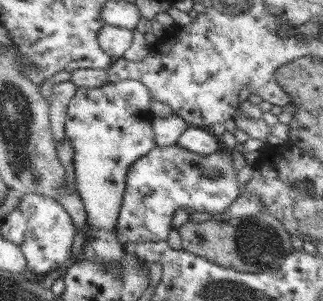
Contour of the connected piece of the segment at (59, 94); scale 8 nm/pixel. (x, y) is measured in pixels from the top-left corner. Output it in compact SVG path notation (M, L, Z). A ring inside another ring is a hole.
M62 81L53 88L51 98L52 132L56 141L64 141L67 136L66 121L74 97L79 93L79 86L72 81Z

